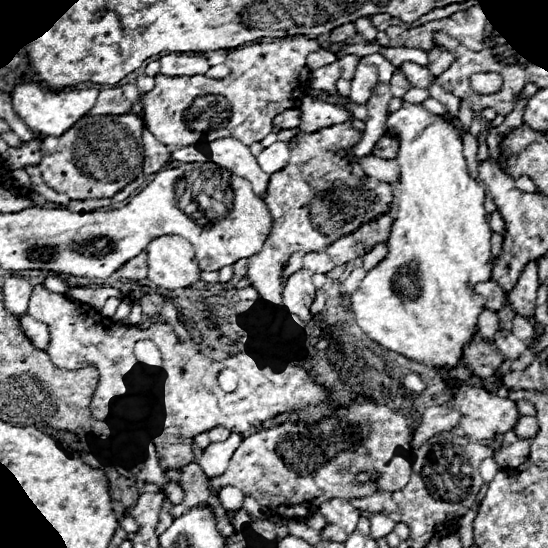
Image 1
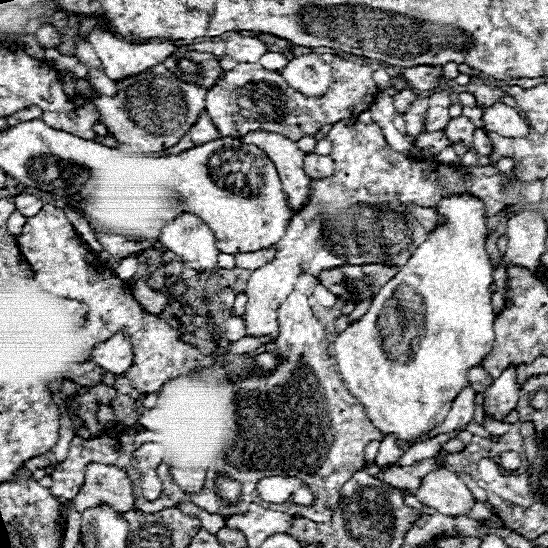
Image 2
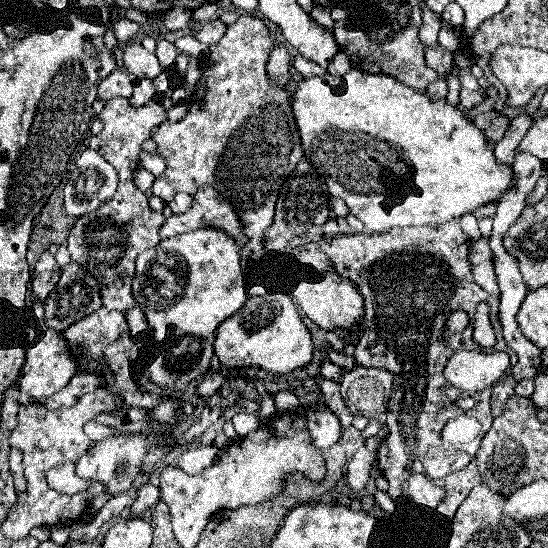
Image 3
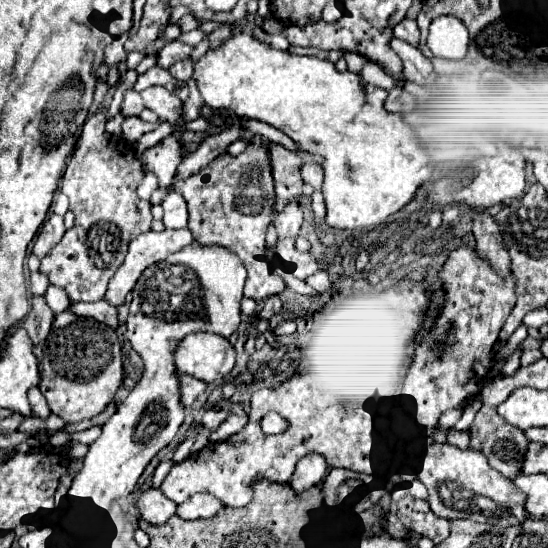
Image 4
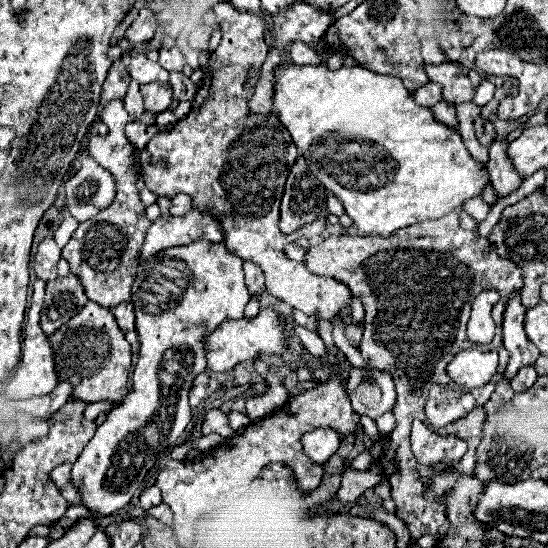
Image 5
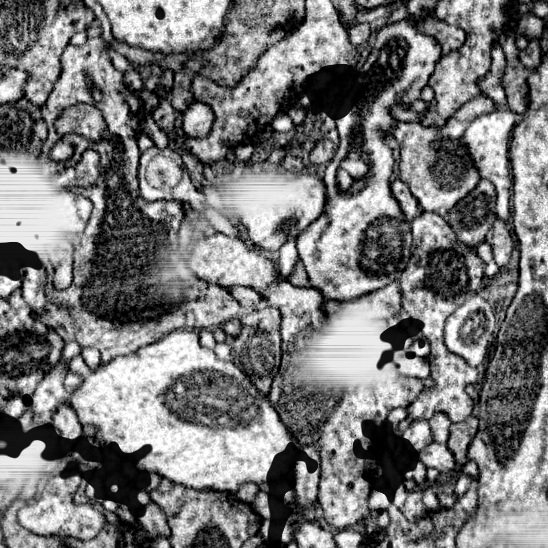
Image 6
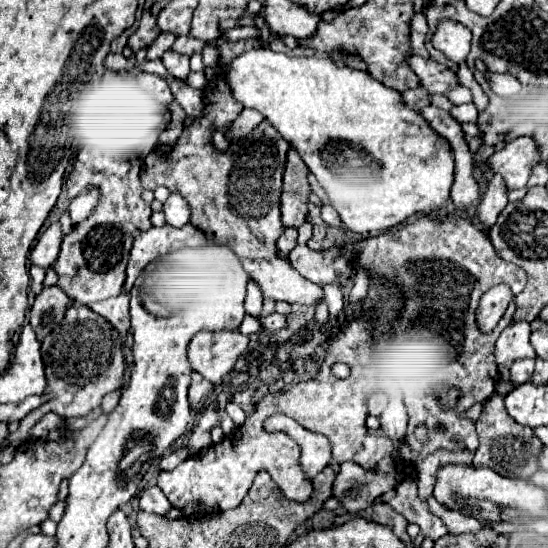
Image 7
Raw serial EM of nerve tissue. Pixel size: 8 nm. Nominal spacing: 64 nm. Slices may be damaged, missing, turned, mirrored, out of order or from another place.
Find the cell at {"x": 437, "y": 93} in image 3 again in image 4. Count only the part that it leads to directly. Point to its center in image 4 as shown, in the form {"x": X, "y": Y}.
{"x": 400, "y": 101}

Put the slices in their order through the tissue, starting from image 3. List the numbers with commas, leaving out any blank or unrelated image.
3, 6, 5, 2, 7, 1, 4

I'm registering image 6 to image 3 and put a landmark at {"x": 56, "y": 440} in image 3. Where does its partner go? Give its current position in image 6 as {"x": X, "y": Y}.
{"x": 462, "y": 74}

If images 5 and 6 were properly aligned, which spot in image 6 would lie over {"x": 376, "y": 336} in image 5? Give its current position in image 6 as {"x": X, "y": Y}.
{"x": 163, "y": 230}

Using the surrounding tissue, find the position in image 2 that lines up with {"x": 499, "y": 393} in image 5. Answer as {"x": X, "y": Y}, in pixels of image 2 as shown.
{"x": 208, "y": 520}

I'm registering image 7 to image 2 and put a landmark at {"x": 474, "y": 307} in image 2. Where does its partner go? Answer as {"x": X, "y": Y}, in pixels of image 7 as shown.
{"x": 351, "y": 86}

